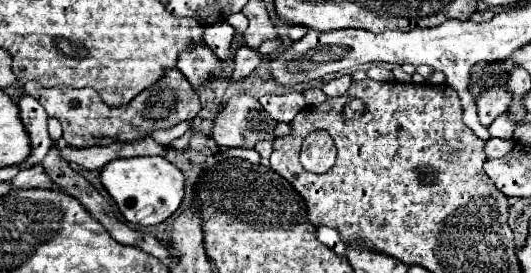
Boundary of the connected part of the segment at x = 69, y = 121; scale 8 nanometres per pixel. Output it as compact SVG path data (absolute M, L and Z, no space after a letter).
M177 67L165 69L163 77L155 83L143 89L135 99L131 99L129 105L123 107L109 107L101 101L99 93L91 87L83 89L71 89L67 85L55 85L55 87L39 87L35 81L25 85L25 93L35 97L49 117L59 119L63 127L63 139L71 147L93 147L93 145L107 145L115 141L137 141L147 131L155 129L171 129L177 123L191 121L199 111L201 103L195 95L191 83L179 73Z

